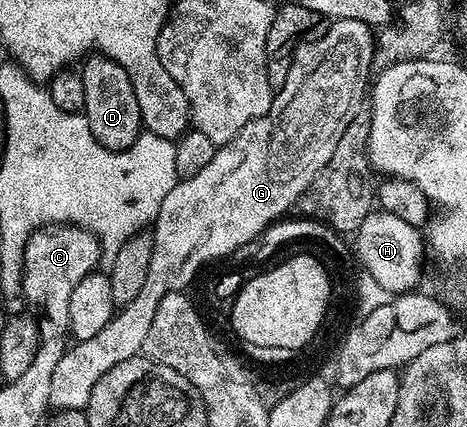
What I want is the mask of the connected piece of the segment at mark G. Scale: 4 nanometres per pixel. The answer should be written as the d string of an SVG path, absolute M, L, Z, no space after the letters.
M338 19L329 22L328 31L323 37L311 40L305 47L308 48L301 55L293 57L284 75L284 84L281 87L279 84L266 114L247 123L230 142L223 144L214 153L206 169L194 173L194 177L189 179L180 179L174 189L166 193L166 201L162 201L162 209L158 209L155 224L151 228L154 253L150 257L150 273L146 282L142 289L138 289L138 297L134 297L130 305L119 308L102 333L94 333L94 337L73 342L65 351L50 381L48 405L52 411L84 411L98 377L102 377L102 373L110 373L110 369L114 369L114 365L119 365L121 361L143 352L146 333L150 333L150 321L154 309L158 309L158 301L162 301L170 291L183 292L184 286L199 273L203 263L220 259L223 255L232 257L240 246L263 234L269 224L287 216L287 211L299 204L300 195L310 181L314 181L326 161L334 157L334 149L338 149L342 132L356 115L361 114L363 107L360 106L363 103L365 106L370 91L370 80L374 75L372 54L378 51L374 31L362 21Z

